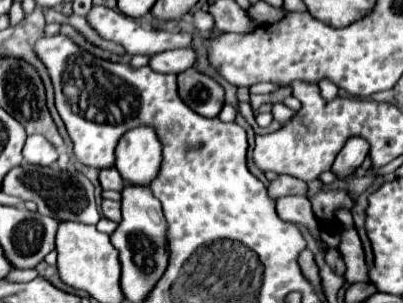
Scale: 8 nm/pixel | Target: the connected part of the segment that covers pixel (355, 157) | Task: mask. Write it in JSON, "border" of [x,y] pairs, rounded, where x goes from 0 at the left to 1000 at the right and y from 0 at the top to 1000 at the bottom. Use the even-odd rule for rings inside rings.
{"border":[[[886,446],[871,452],[856,472],[856,485],[841,498],[826,538],[826,564],[836,571],[836,584],[866,584],[871,564],[901,538],[911,505],[916,505],[916,472],[901,452],[886,452]]]}

